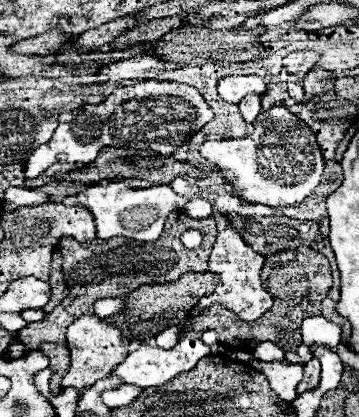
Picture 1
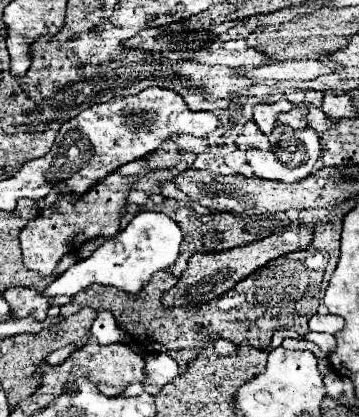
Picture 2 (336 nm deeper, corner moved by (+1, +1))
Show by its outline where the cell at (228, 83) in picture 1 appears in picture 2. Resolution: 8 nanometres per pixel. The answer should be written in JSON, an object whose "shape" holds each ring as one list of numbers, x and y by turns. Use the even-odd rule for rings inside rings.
{"shape":[[278,100,274,104,258,104,258,106,254,106,254,122,268,136,276,126,274,122,278,120,278,114,288,112,290,108,294,108,294,106,288,100]]}

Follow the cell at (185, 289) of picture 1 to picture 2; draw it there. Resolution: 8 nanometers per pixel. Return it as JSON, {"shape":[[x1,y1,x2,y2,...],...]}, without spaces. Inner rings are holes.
{"shape":[[298,224,294,228,274,232,268,238,262,238,246,246,236,246,236,248,216,252,216,254,194,254,188,260,188,268,178,278,176,286,164,294,164,302,172,302,172,306,176,306,176,304,188,304,188,302,206,302,216,296,222,296,224,292,234,288,240,280,244,280,246,276,250,276,254,270,262,268,270,260,280,258,294,250,306,250,312,238,314,238,314,228,308,228,306,224]]}

